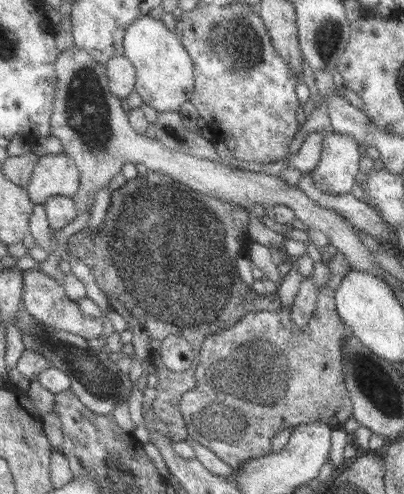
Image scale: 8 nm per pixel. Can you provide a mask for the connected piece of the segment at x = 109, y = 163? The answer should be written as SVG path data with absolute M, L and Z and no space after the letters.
M72 47L60 53L56 63L56 75L58 78L58 89L54 99L54 113L51 124L51 135L61 141L64 154L74 158L77 162L78 169L81 171L81 187L78 188L77 196L73 198L77 215L84 214L91 204L94 203L96 195L100 193L102 187L109 185L114 177L122 173L122 167L126 163L141 163L148 171L162 172L168 178L182 182L184 185L191 187L194 192L209 197L218 198L219 201L229 202L236 206L262 206L262 208L275 208L283 206L294 213L294 220L300 221L308 230L319 231L328 239L328 245L336 249L349 264L349 270L369 274L381 280L381 268L375 261L375 258L367 248L360 242L358 235L353 229L344 222L344 219L334 211L319 207L314 201L311 201L298 186L289 186L284 183L278 176L264 174L263 172L252 172L242 169L234 169L230 166L210 161L196 156L184 153L178 150L166 148L156 137L150 139L133 128L129 119L129 112L122 107L122 99L114 94L109 85L108 67L101 62L96 61L91 53L80 47Z

